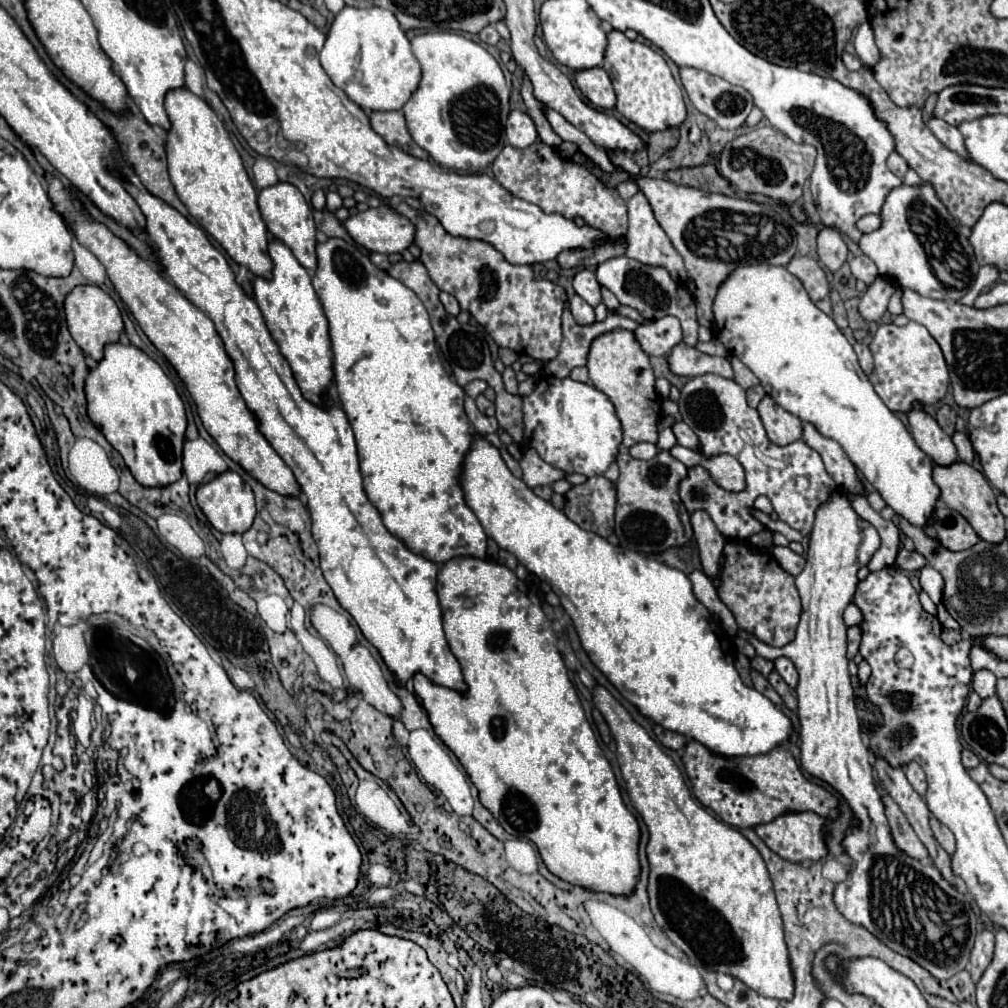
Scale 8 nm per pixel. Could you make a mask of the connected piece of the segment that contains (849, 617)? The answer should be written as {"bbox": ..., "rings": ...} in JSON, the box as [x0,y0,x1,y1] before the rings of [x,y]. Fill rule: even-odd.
{"bbox":[843,603,863,627],"rings":[[[851,603],[851,605],[845,609],[843,619],[845,619],[845,625],[847,625],[847,627],[851,627],[851,625],[859,625],[859,623],[863,621],[863,615],[861,615],[859,607],[857,607],[855,603]]]}

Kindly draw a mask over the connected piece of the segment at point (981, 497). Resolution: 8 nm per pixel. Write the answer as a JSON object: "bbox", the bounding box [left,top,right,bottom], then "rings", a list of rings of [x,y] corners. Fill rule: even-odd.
{"bbox":[933,461,1005,543],"rings":[[[955,461],[951,465],[933,465],[933,481],[941,489],[939,499],[953,511],[959,511],[971,523],[971,527],[975,527],[975,533],[981,539],[989,543],[1001,543],[1005,539],[1005,517],[1001,515],[995,493],[983,473],[963,461]]]}

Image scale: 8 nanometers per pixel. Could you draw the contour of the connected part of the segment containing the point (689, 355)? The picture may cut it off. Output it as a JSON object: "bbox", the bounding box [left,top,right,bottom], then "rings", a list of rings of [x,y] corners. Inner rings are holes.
{"bbox":[667,341,733,379],"rings":[[[683,341],[671,349],[671,353],[667,355],[667,363],[669,363],[671,373],[681,375],[681,377],[699,377],[705,373],[715,373],[729,379],[733,377],[731,363],[725,357],[705,355]]]}

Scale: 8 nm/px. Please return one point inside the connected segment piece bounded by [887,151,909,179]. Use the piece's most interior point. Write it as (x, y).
(896, 163)

